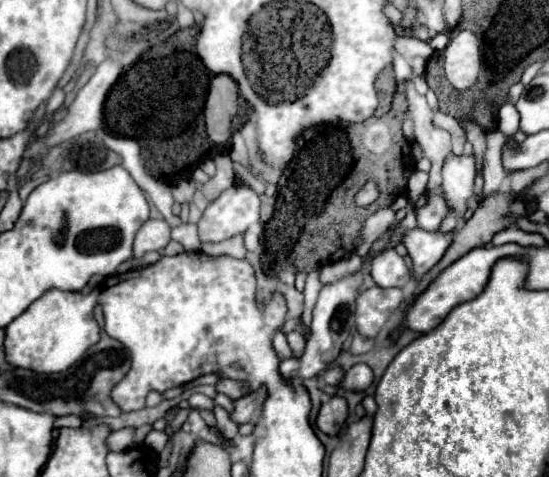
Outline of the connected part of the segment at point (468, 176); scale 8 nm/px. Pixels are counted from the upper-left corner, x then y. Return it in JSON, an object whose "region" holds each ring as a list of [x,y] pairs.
{"region":[[[451,153],[443,165],[443,197],[451,205],[449,217],[441,223],[441,231],[453,231],[461,227],[463,213],[467,209],[467,201],[473,195],[473,179],[475,179],[475,155],[455,155]]]}

